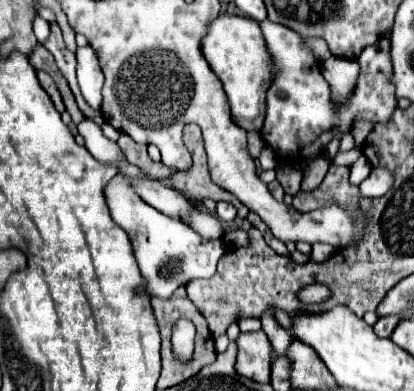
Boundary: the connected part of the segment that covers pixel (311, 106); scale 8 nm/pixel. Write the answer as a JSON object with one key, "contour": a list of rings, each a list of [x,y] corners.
{"contour":[[[263,20],[261,30],[267,40],[267,48],[273,54],[273,74],[275,80],[267,92],[267,116],[261,128],[265,144],[279,156],[279,160],[289,160],[299,154],[305,158],[315,158],[323,154],[327,144],[333,138],[343,138],[353,130],[357,122],[387,124],[397,108],[395,86],[391,82],[393,66],[389,56],[389,40],[381,38],[379,42],[365,47],[356,58],[360,65],[360,74],[356,87],[345,106],[337,106],[331,100],[329,84],[321,74],[319,62],[313,58],[311,50],[303,44],[303,38],[297,36],[287,26]]]}

